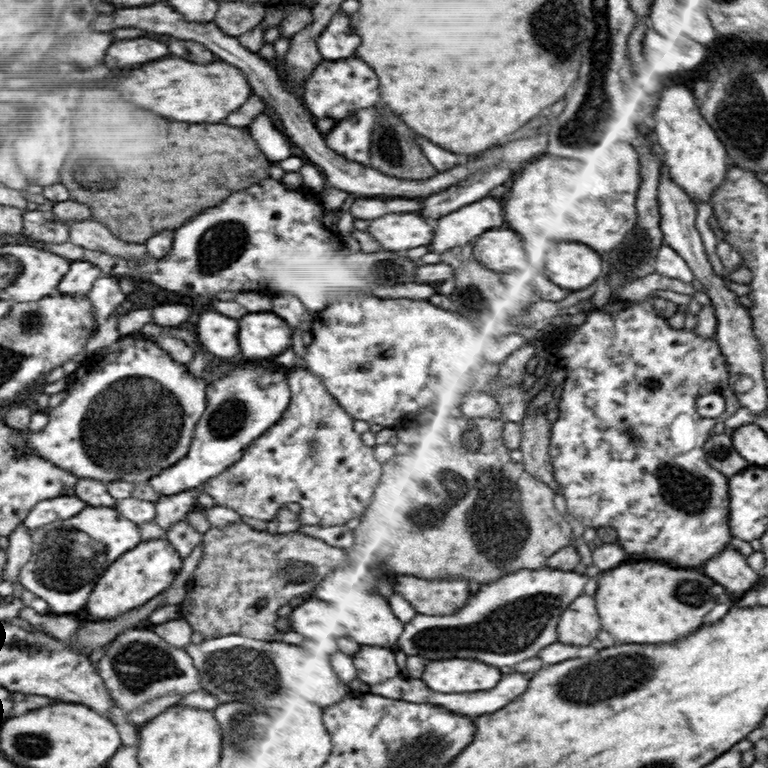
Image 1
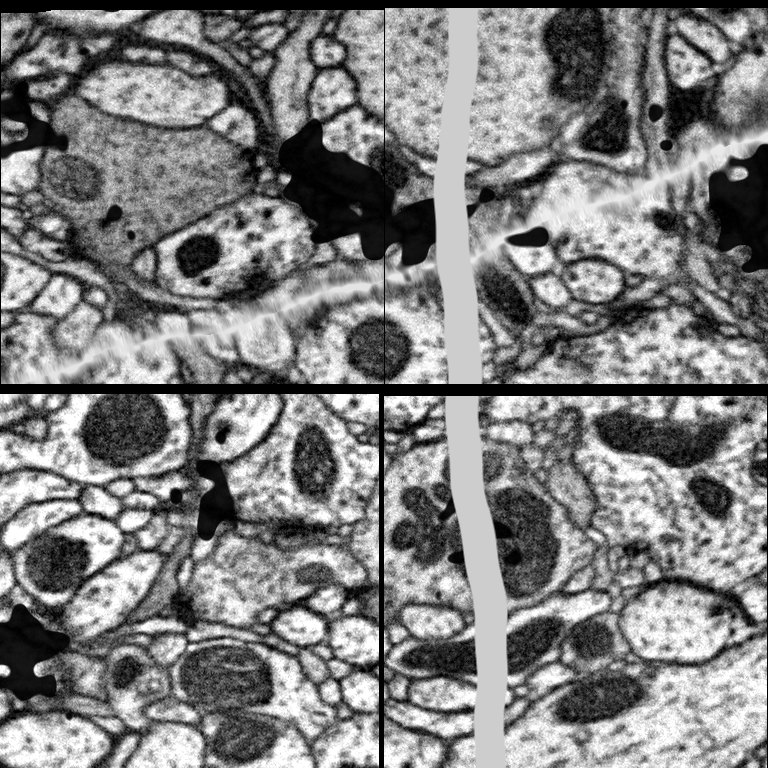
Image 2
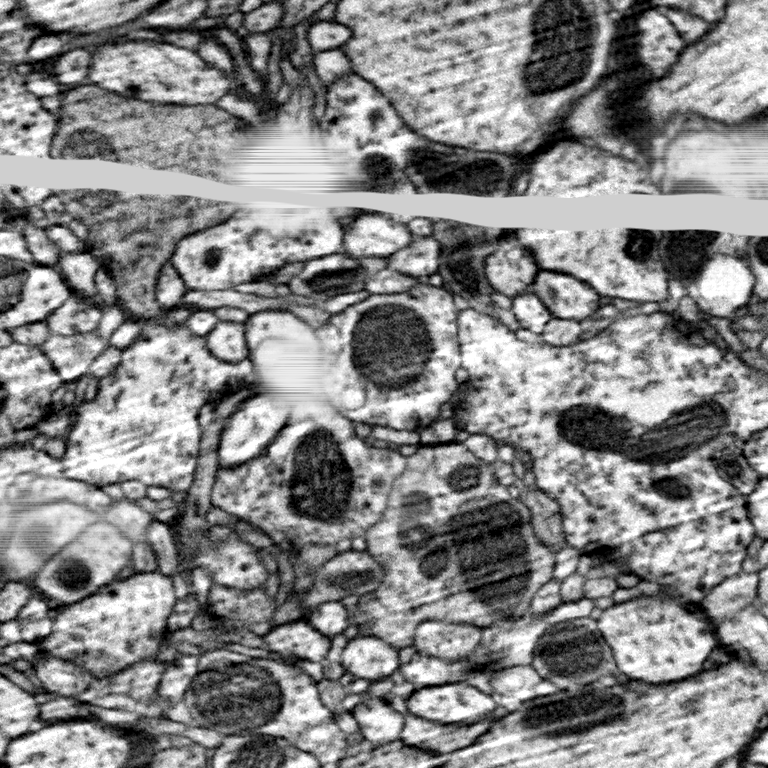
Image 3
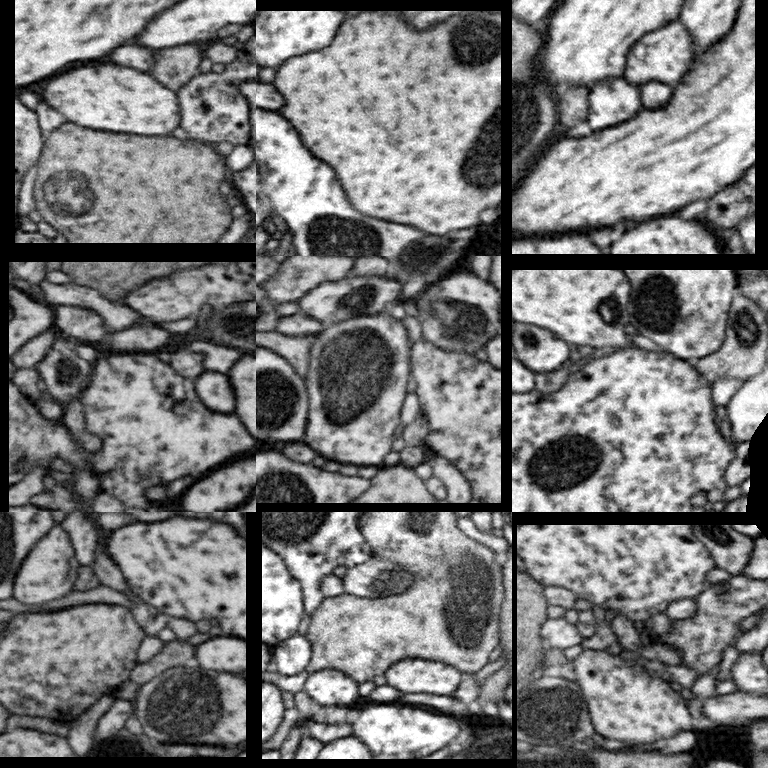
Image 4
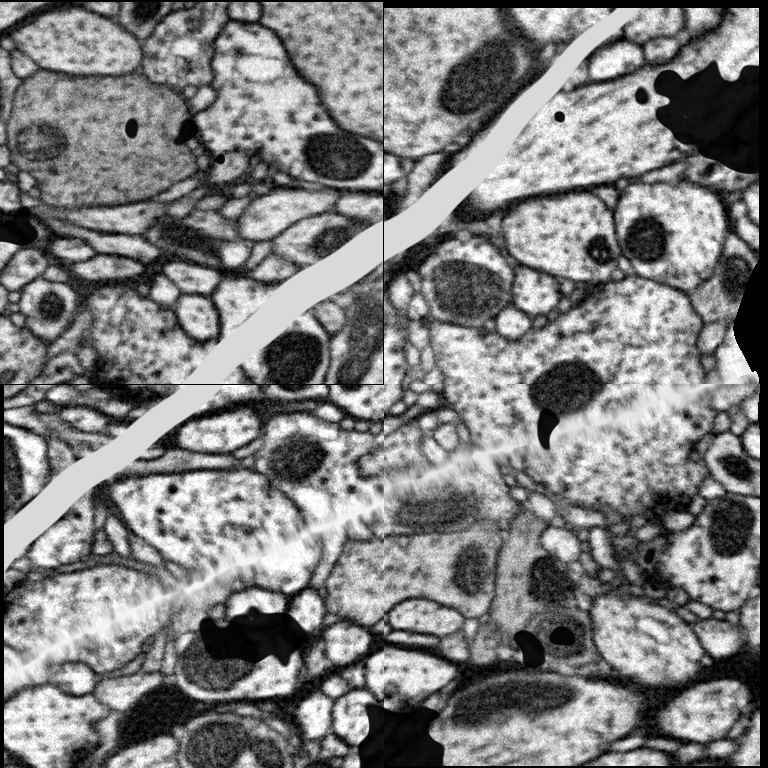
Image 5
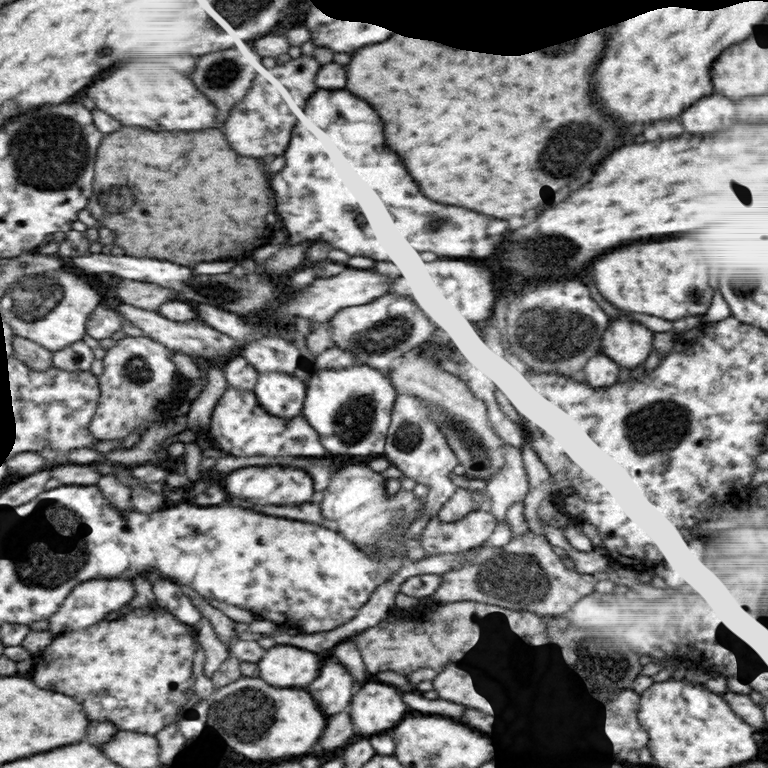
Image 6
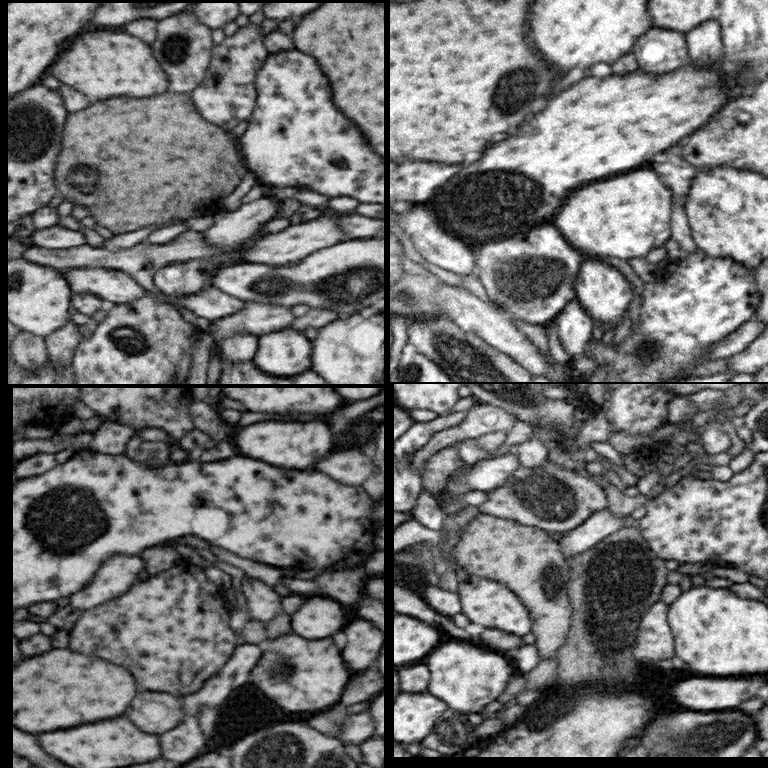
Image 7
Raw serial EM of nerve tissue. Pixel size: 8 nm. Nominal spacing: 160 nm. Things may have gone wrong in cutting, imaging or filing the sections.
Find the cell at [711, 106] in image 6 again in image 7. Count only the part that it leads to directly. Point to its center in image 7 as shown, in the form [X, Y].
[662, 50]

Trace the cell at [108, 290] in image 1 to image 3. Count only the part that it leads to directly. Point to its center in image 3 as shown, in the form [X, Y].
[74, 356]

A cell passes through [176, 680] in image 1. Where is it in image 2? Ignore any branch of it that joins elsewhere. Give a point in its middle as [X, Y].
[133, 681]

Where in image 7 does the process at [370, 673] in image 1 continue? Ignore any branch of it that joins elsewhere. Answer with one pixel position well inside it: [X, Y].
[414, 715]

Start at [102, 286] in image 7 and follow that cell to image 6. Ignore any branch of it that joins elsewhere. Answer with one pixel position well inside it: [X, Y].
[196, 338]

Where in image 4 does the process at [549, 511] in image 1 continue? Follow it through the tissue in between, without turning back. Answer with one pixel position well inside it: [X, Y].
[452, 613]

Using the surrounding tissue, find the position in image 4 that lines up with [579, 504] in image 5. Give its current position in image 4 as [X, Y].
[575, 584]

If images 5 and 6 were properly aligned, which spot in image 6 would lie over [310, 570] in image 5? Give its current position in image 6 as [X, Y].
[344, 628]

